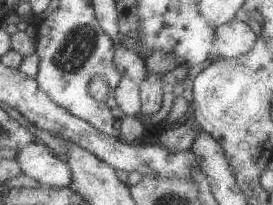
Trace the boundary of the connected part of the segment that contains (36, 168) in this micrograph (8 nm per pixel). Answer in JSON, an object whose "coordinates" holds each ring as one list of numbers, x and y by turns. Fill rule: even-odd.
{"coordinates":[[34,141,27,145,18,152,17,159,27,175,46,186,67,188,71,187,75,179,70,162,62,161,43,141]]}

